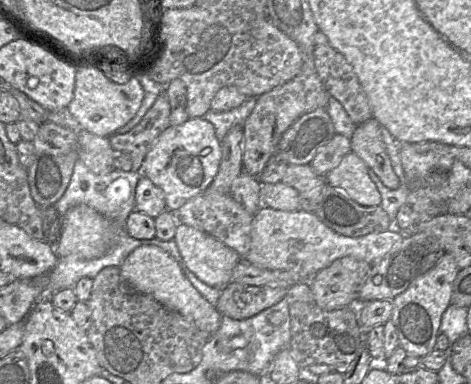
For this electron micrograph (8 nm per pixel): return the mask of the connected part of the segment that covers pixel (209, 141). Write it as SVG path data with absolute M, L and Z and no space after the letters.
M188 118L183 124L169 125L161 132L138 171L164 192L166 208L176 212L214 180L221 160L220 144L211 123L202 118Z

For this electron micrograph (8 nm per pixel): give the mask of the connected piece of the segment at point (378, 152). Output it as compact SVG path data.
M375 118L359 124L351 139L351 150L374 171L381 182L391 190L397 189L400 181L394 172L386 145L382 138L382 125Z

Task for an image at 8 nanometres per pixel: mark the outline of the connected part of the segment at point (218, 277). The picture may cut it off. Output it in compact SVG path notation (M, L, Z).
M178 223L174 241L189 270L204 283L223 288L231 282L240 255L215 237Z

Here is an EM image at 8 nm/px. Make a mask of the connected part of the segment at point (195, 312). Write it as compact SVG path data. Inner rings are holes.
M142 245L135 248L119 268L121 275L138 291L152 296L168 309L181 314L200 330L213 335L220 327L222 314L191 284L177 261L160 247Z

